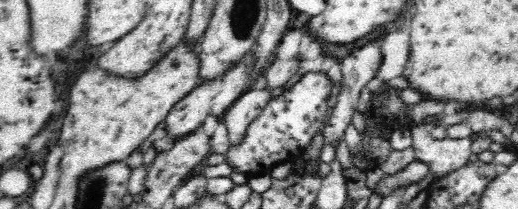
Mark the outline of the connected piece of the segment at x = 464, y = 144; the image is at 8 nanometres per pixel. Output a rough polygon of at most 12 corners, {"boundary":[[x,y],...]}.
{"boundary":[[426,117],[409,128],[435,178],[466,166],[471,137],[437,140]]}

